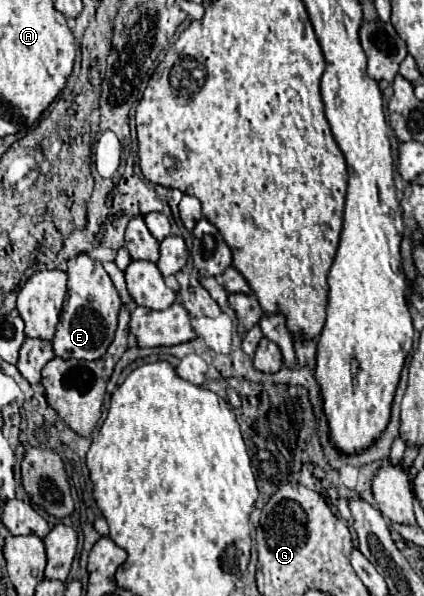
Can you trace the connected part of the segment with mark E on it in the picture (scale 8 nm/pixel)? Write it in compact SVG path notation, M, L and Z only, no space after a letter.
M81 253L69 259L67 269L67 301L61 311L61 321L57 323L53 337L53 351L63 359L85 359L95 361L105 355L107 347L113 341L117 329L117 315L121 309L121 297L115 289L111 277L99 261L93 261L89 255Z

